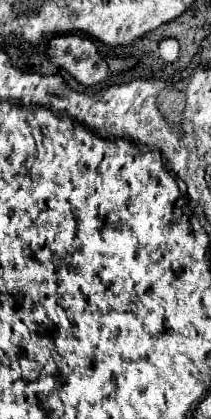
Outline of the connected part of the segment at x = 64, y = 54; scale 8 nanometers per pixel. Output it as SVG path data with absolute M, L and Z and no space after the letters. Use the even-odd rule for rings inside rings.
M85 35L53 37L49 41L49 59L89 87L103 83L107 77L107 61L101 57L93 39Z

